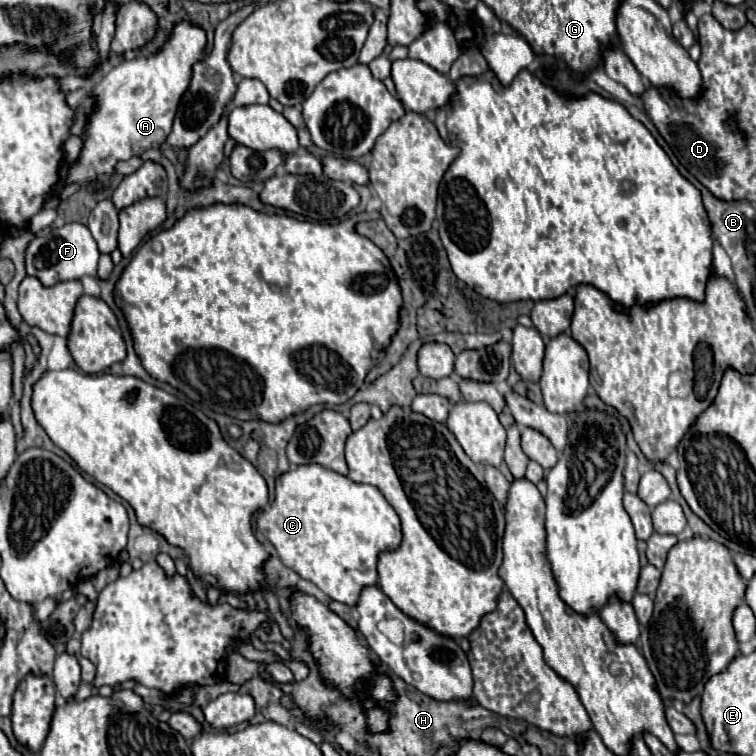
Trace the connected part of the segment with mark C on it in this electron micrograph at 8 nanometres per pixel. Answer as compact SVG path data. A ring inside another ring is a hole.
M296 465L282 473L272 505L258 515L256 525L286 567L350 607L356 605L362 587L376 585L378 555L402 541L400 519L378 487L354 483L322 465Z

